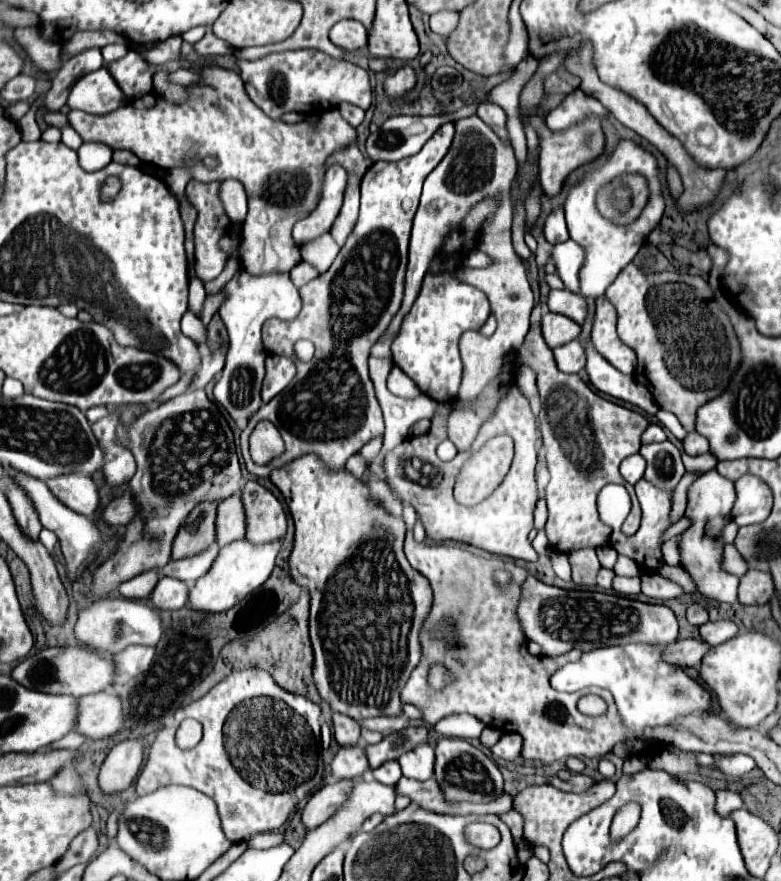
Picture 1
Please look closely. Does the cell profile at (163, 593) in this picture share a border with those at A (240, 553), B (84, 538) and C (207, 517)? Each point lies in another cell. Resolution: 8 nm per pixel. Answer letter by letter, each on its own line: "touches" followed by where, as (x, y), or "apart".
A: touches (188, 594)
B: apart
C: apart

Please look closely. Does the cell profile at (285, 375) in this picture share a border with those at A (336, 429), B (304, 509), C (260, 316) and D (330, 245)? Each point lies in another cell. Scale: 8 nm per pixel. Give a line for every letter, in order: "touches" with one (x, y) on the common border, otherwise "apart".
A: touches (288, 384)
B: apart
C: touches (264, 378)
D: apart

